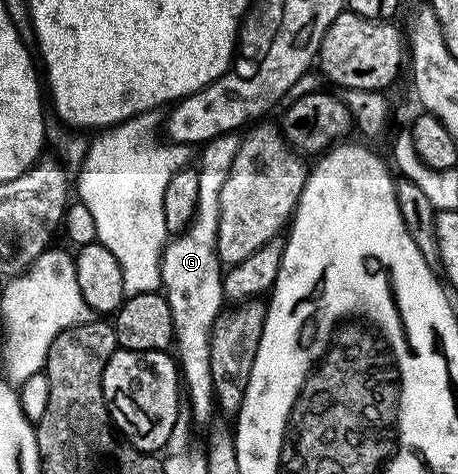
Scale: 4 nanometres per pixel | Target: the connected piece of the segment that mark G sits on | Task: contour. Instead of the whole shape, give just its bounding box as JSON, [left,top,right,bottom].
[161,133,239,422]

